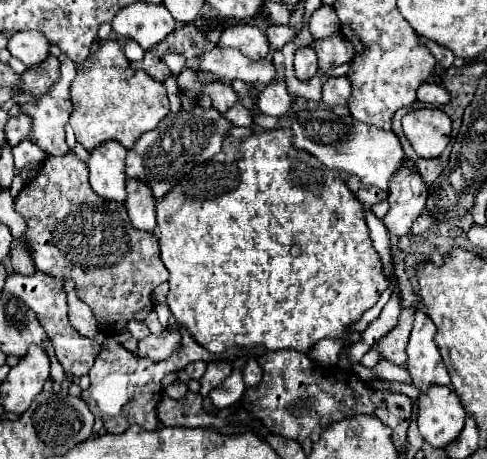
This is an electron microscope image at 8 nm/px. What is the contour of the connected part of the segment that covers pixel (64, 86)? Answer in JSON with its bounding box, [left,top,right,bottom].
[20,55,76,157]

